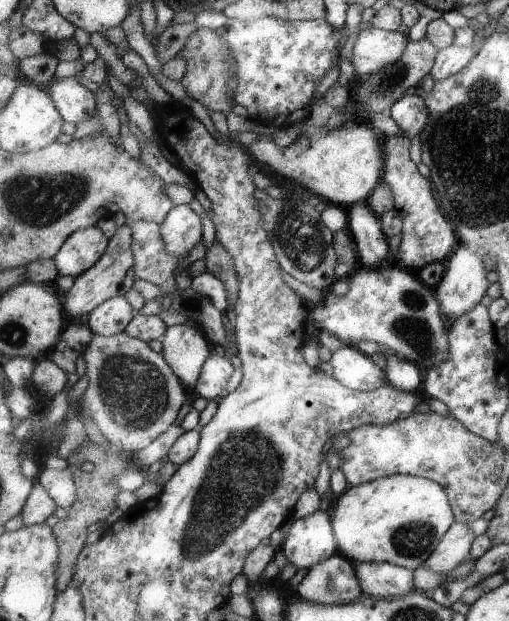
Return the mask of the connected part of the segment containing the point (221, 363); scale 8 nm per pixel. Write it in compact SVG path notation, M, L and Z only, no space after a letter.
M213 352L205 363L195 390L201 398L218 401L224 396L235 369L227 356L218 356Z

